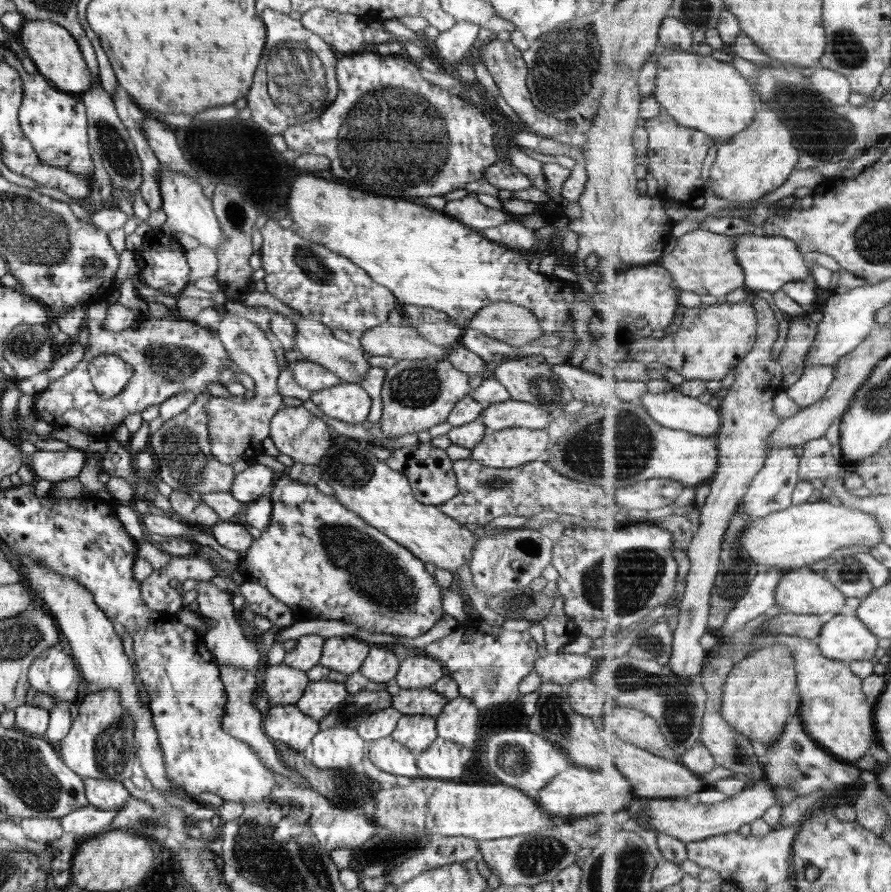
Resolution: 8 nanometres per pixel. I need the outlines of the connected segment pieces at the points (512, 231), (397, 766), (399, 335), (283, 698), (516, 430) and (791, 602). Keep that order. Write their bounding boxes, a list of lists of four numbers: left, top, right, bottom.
[[480,222,536,251],[367,736,422,779],[355,320,448,361],[264,665,309,705],[471,427,549,468],[778,567,848,614]]

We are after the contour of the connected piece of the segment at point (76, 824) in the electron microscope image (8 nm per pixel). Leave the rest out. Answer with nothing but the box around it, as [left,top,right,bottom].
[59,804,119,836]

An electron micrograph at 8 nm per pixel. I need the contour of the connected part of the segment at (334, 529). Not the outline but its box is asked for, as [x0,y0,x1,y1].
[237,473,444,638]

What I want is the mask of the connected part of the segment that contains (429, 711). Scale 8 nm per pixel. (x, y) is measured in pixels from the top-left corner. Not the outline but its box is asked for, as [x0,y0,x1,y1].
[388,682,447,717]

